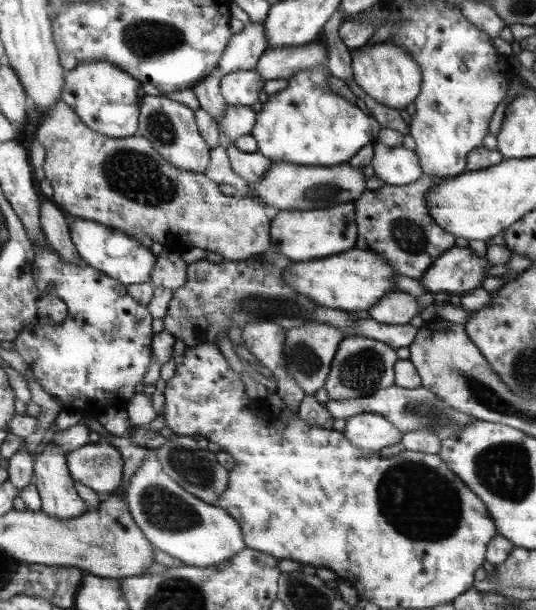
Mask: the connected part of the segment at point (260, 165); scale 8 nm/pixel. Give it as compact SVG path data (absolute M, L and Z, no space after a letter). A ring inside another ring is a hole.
M234 143L226 147L227 155L232 167L232 171L239 175L244 181L254 185L263 175L267 173L270 166L270 159L263 157L258 151L255 153L245 153Z

